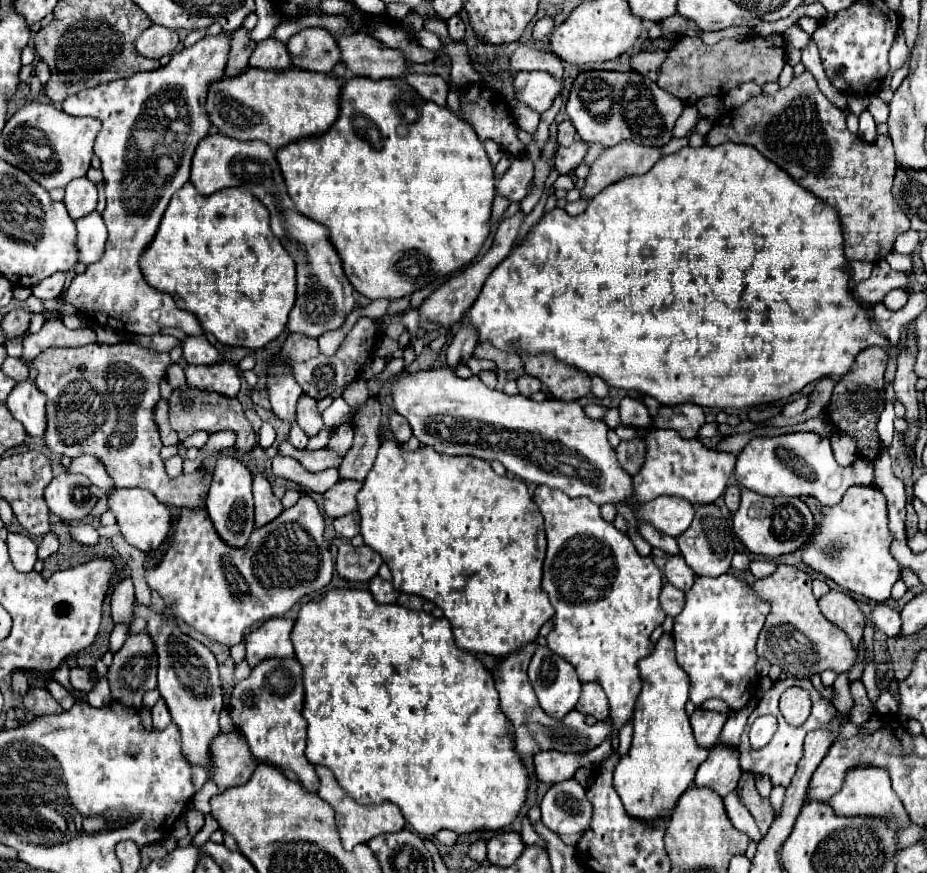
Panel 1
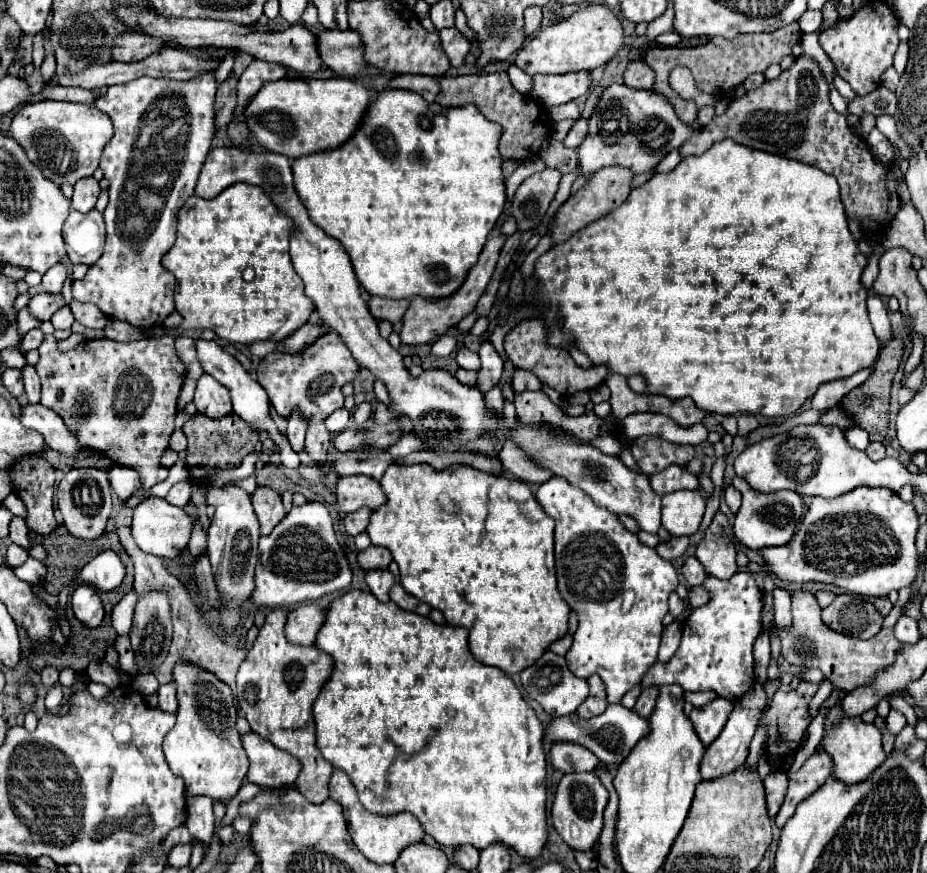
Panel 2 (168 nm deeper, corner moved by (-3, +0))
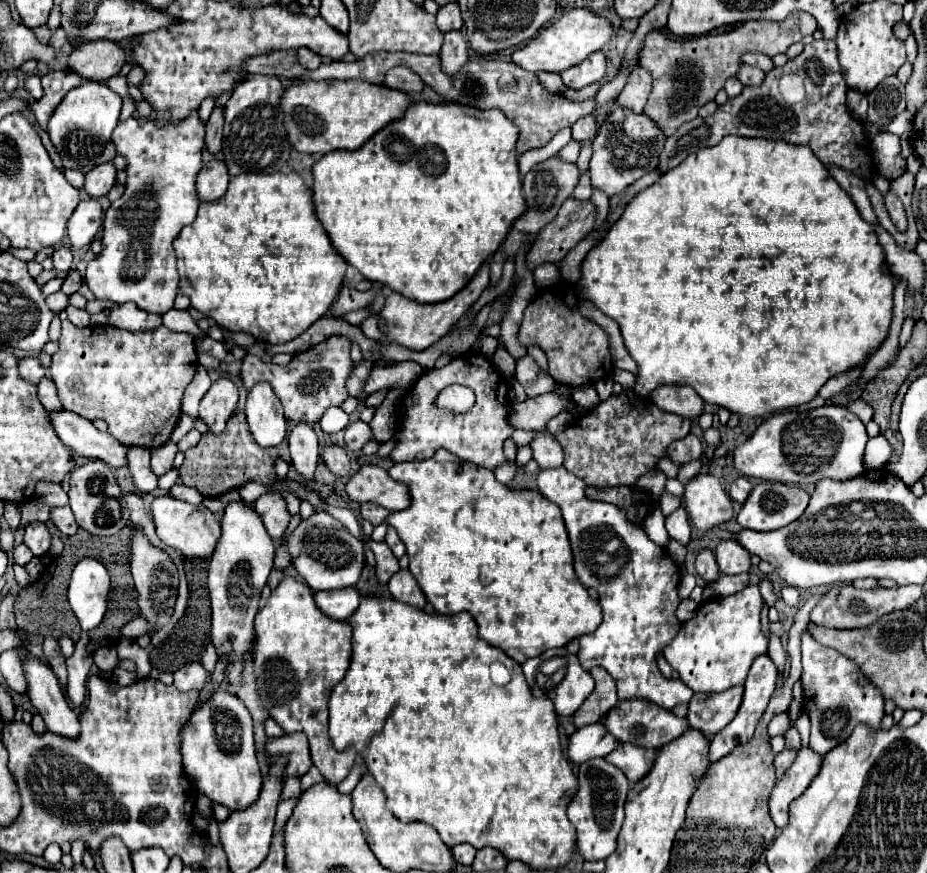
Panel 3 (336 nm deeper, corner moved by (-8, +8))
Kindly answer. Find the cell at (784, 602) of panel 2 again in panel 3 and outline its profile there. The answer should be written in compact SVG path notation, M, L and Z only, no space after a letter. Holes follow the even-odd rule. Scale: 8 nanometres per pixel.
M804 630L800 636L802 650L802 686L804 686L804 708L810 714L812 730L810 730L810 748L818 754L828 754L836 746L844 744L852 730L860 724L870 726L874 732L880 728L884 716L884 698L878 694L870 682L862 676L862 672L848 662L846 656L830 650L826 646L818 646L810 634Z

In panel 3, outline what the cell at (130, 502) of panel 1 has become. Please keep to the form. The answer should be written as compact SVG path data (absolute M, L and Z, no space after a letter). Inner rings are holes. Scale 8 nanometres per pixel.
M156 496L152 500L152 518L156 526L158 538L166 544L182 552L184 556L196 556L196 558L206 558L214 552L214 546L218 542L220 534L220 520L206 508L206 506L192 506L188 502L176 500L172 496Z

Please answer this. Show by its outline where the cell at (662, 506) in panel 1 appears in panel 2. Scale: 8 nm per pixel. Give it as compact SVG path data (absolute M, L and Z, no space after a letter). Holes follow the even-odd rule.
M677 490L663 496L661 522L671 536L693 536L705 514L701 490Z

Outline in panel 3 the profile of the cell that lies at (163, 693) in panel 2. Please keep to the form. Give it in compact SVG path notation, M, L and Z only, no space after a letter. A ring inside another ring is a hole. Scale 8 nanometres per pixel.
M198 662L188 664L188 666L180 668L178 672L174 672L174 686L180 692L202 690L204 688L204 682L206 682L206 672L204 672L204 668Z

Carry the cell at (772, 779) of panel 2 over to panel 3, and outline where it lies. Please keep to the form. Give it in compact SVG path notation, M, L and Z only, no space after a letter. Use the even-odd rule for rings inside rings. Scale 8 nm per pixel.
M784 750L782 754L776 756L774 766L776 766L776 778L778 778L778 780L780 780L780 778L784 776L784 772L792 766L794 758L796 758L796 752L794 752L794 750Z

